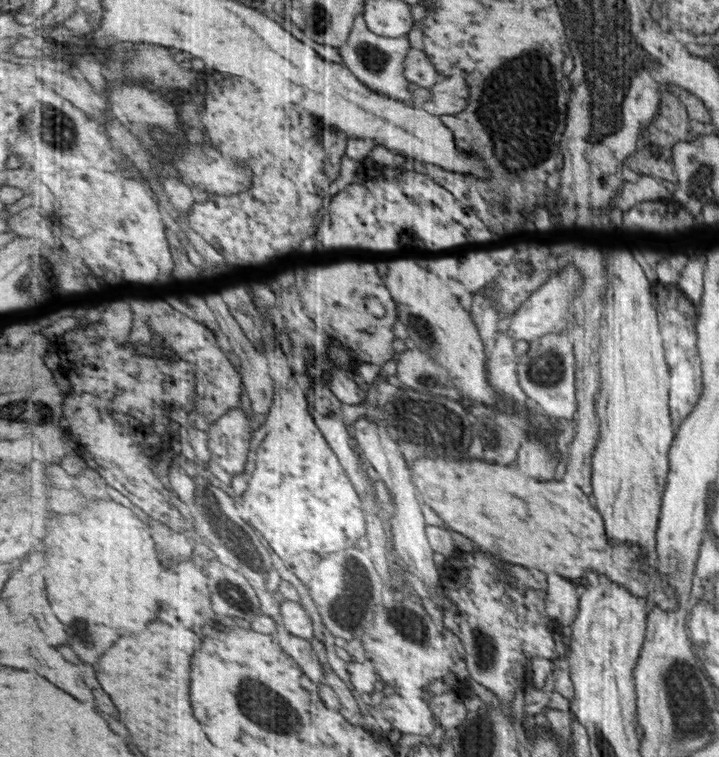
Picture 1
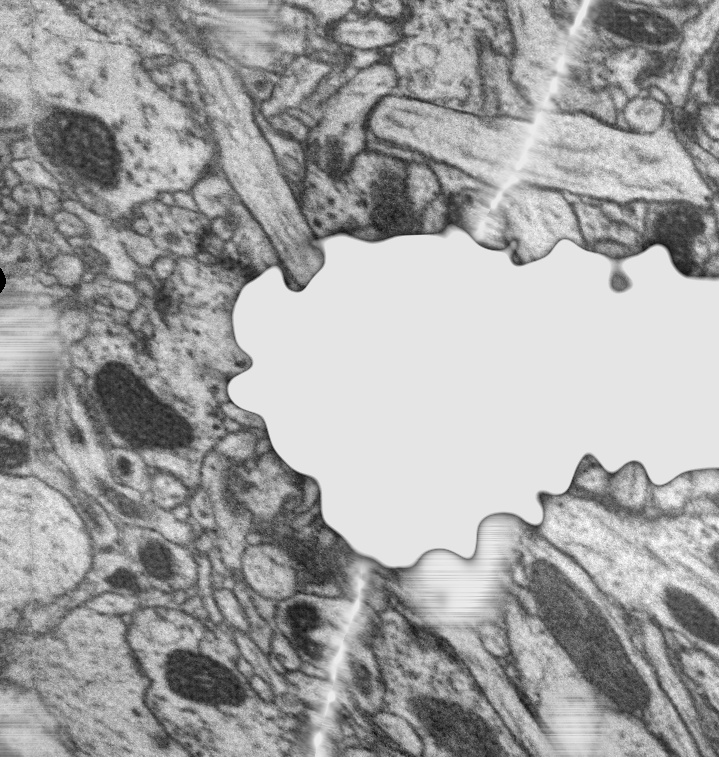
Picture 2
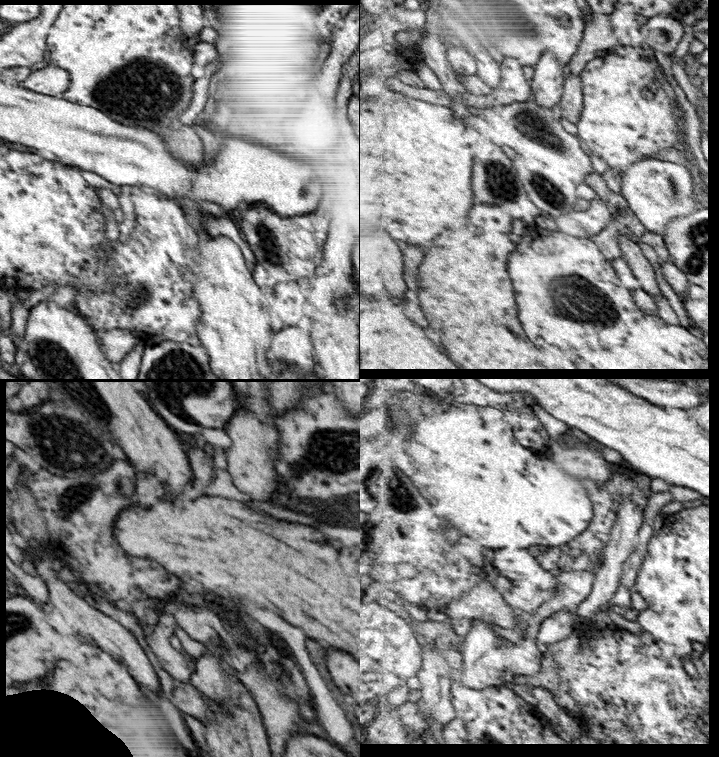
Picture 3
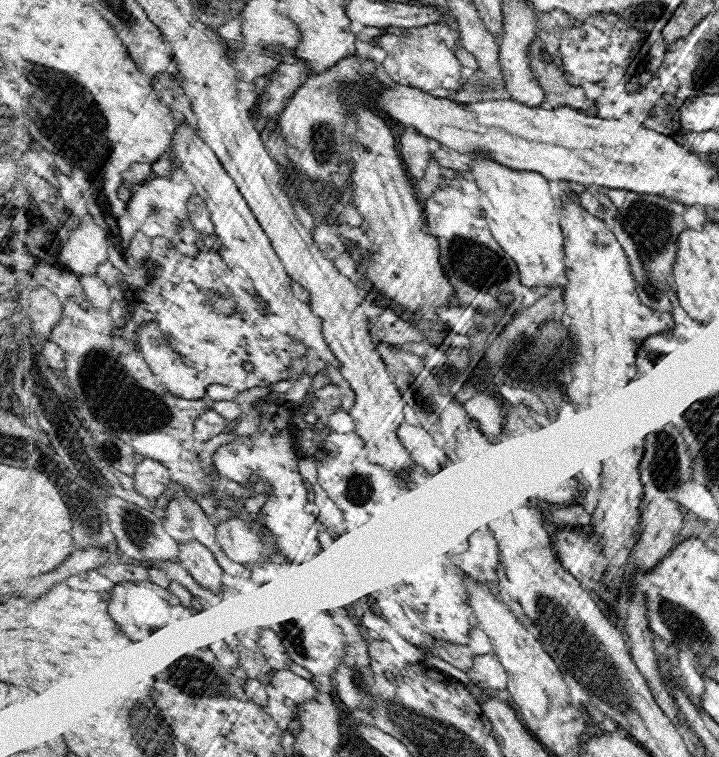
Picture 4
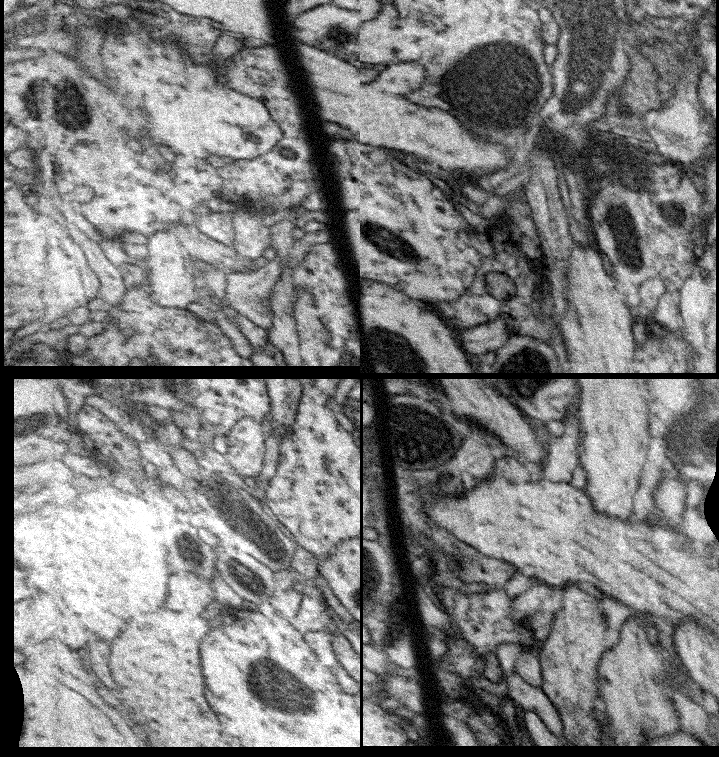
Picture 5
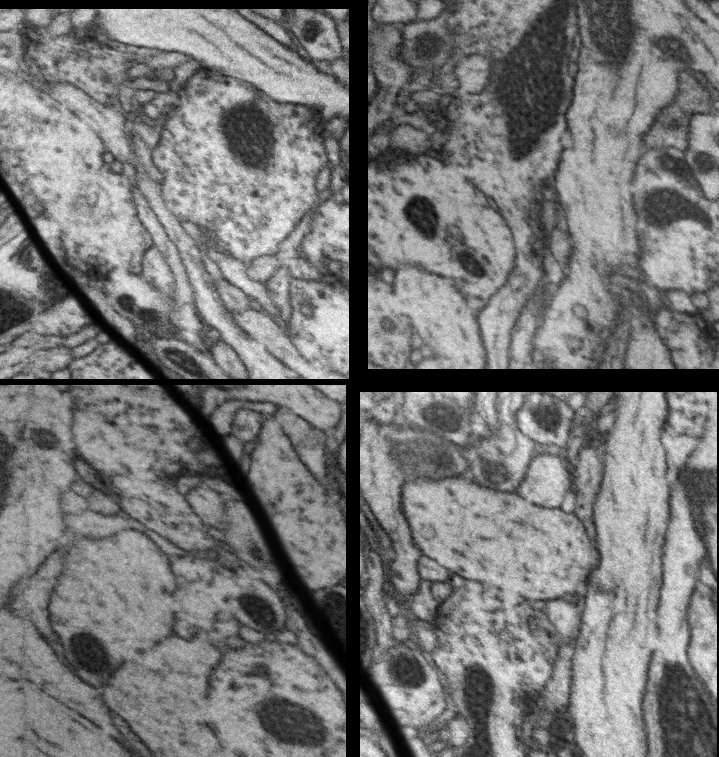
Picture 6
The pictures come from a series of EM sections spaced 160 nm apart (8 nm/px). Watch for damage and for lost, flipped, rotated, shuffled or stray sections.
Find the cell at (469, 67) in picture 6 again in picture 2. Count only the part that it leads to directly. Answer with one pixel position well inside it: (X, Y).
(333, 144)

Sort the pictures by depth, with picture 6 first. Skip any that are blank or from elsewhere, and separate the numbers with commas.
6, 1, 5, 3, 2, 4

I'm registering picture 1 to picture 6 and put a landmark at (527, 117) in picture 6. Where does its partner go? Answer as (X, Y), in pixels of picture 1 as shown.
(525, 144)

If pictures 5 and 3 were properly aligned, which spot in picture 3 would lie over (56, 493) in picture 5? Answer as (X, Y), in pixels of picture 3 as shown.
(384, 117)

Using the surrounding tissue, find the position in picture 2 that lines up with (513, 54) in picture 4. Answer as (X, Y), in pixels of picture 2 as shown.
(514, 66)

